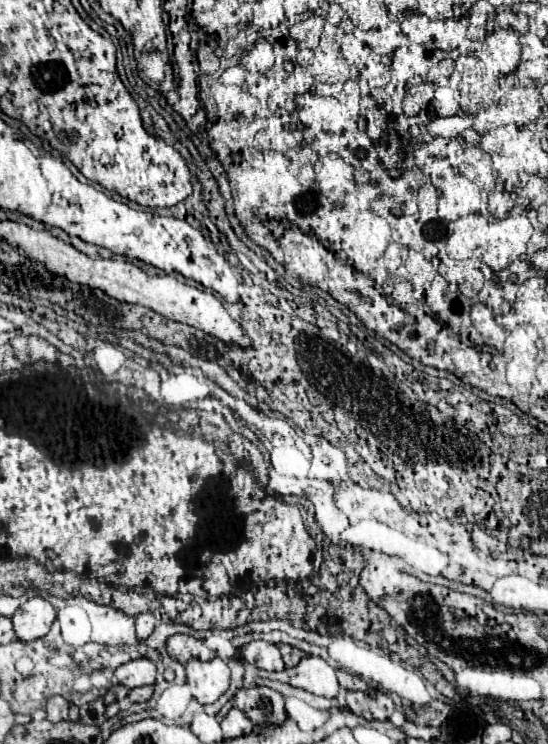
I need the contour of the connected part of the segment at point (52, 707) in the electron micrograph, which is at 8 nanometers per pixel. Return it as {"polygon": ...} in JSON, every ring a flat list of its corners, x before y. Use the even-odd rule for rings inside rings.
{"polygon":[[54,695,48,699,46,703,46,715,48,715,48,721,52,723,58,723,62,719,68,719,68,701,60,695]]}

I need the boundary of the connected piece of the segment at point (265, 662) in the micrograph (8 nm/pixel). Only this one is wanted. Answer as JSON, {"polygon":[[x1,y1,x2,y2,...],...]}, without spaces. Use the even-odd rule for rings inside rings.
{"polygon":[[252,641,240,651,242,659,248,661,254,667,266,669,266,671,280,671,284,667,284,661,280,657,280,651,276,645,266,643,266,641]]}

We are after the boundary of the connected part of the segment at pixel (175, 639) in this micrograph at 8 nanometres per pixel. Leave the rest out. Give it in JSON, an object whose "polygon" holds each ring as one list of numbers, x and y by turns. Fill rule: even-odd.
{"polygon":[[172,635,166,641,166,649,168,649,168,655,182,665,192,657,198,657,202,661,208,661,214,657,214,651,210,651,200,639,190,635]]}

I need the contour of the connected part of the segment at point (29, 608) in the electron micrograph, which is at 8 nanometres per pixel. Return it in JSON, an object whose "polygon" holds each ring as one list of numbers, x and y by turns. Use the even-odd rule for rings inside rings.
{"polygon":[[40,595,26,599,12,615,16,637,22,641,34,641,48,635,54,619,56,619,56,609,46,597]]}

